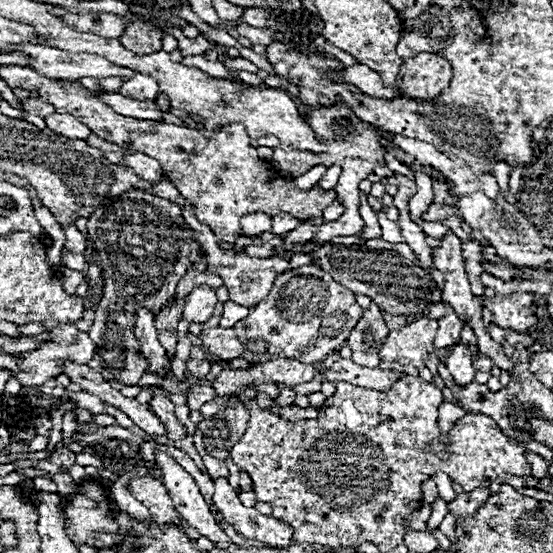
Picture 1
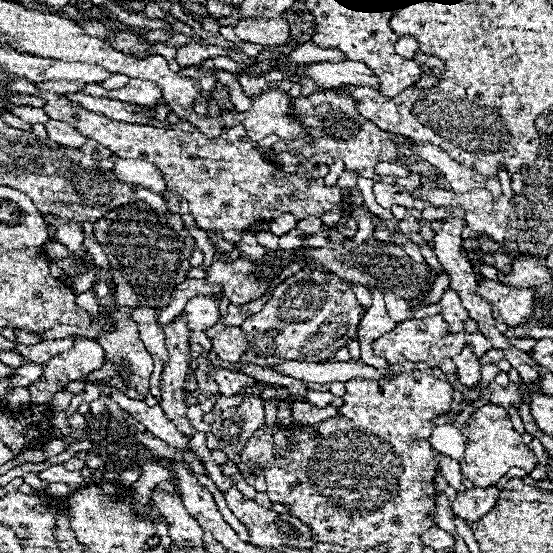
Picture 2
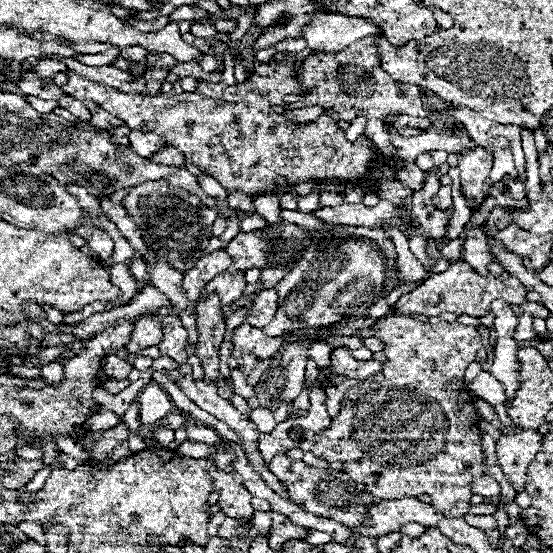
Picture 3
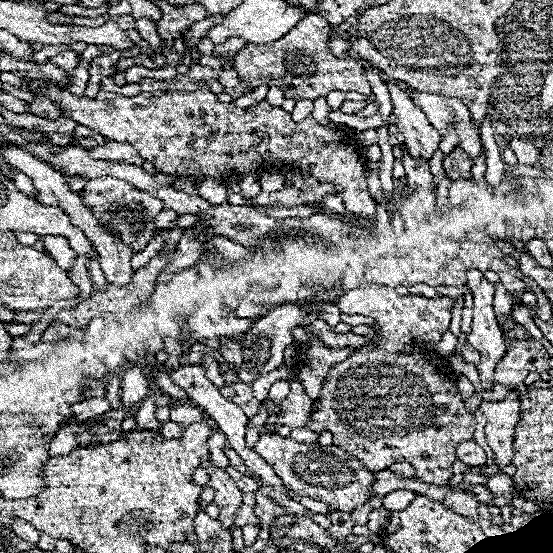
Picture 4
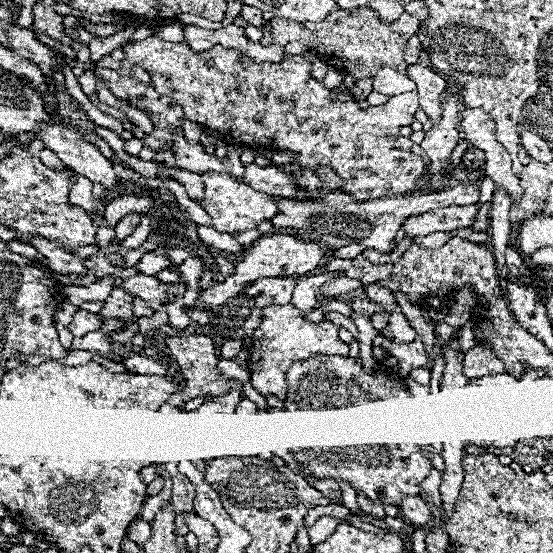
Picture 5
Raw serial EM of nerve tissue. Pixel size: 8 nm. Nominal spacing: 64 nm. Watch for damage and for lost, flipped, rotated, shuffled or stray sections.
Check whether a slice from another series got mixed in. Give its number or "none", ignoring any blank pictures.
none

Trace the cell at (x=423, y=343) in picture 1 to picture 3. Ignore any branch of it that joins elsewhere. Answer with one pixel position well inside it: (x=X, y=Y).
(x=461, y=291)

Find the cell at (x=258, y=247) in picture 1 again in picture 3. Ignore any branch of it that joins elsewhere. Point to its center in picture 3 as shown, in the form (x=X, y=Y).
(x=268, y=205)

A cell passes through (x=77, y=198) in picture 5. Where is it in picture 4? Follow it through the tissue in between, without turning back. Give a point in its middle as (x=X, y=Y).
(x=57, y=247)

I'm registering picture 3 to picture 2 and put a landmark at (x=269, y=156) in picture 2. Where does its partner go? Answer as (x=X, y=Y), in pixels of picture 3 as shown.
(x=289, y=118)

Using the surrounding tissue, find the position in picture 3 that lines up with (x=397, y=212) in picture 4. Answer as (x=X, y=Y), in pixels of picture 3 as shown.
(x=443, y=233)

